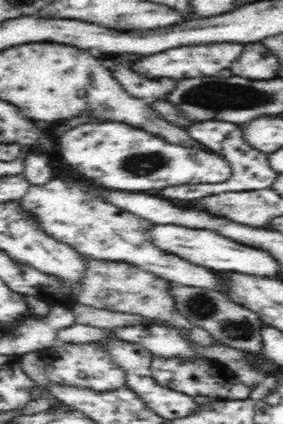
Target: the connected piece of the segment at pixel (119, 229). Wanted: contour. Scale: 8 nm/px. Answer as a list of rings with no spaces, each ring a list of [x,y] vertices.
[[[55,175],[45,185],[30,185],[25,196],[20,199],[20,206],[28,215],[34,217],[36,224],[57,241],[66,243],[84,257],[105,261],[119,261],[131,263],[148,271],[157,277],[173,281],[189,287],[209,287],[215,291],[226,293],[226,289],[219,289],[219,275],[205,267],[197,267],[177,255],[169,255],[159,251],[151,245],[149,235],[145,229],[151,227],[149,221],[137,219],[129,215],[129,211],[121,211],[113,205],[103,203],[97,199],[85,183],[65,183]]]

